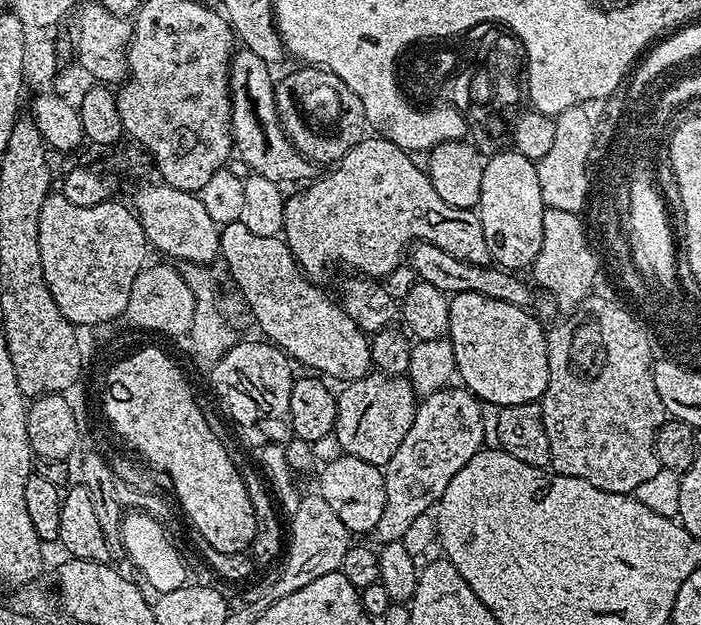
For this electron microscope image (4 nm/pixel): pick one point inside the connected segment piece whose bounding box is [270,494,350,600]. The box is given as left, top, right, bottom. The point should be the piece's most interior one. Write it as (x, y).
(318, 540)

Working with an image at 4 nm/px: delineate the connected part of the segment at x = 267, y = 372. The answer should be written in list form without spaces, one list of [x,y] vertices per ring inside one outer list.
[[[237,341],[237,344],[226,355],[215,361],[211,367],[213,368],[212,386],[215,392],[219,394],[223,408],[236,423],[243,440],[255,448],[261,448],[268,444],[284,444],[291,439],[290,395],[293,394],[293,382],[296,379],[296,373],[292,370],[294,364],[291,357],[285,355],[271,341],[261,341]]]

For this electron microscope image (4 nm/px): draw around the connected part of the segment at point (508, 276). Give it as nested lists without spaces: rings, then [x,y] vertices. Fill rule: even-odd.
[[[416,242],[411,245],[406,260],[423,283],[438,286],[438,290],[442,290],[449,297],[458,294],[482,294],[483,296],[498,298],[499,301],[510,302],[511,305],[520,307],[529,305],[529,286],[524,281],[514,277],[517,275],[505,269],[482,264],[470,264],[465,260],[459,260],[450,254],[446,254],[438,246],[423,242]]]

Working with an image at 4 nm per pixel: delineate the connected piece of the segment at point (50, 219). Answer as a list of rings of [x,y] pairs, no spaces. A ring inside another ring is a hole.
[[[50,194],[38,218],[38,250],[42,254],[42,270],[50,294],[58,310],[77,326],[95,326],[120,320],[124,315],[135,279],[146,267],[150,245],[135,211],[127,203],[115,204],[109,198],[96,206],[74,206],[61,194]]]

